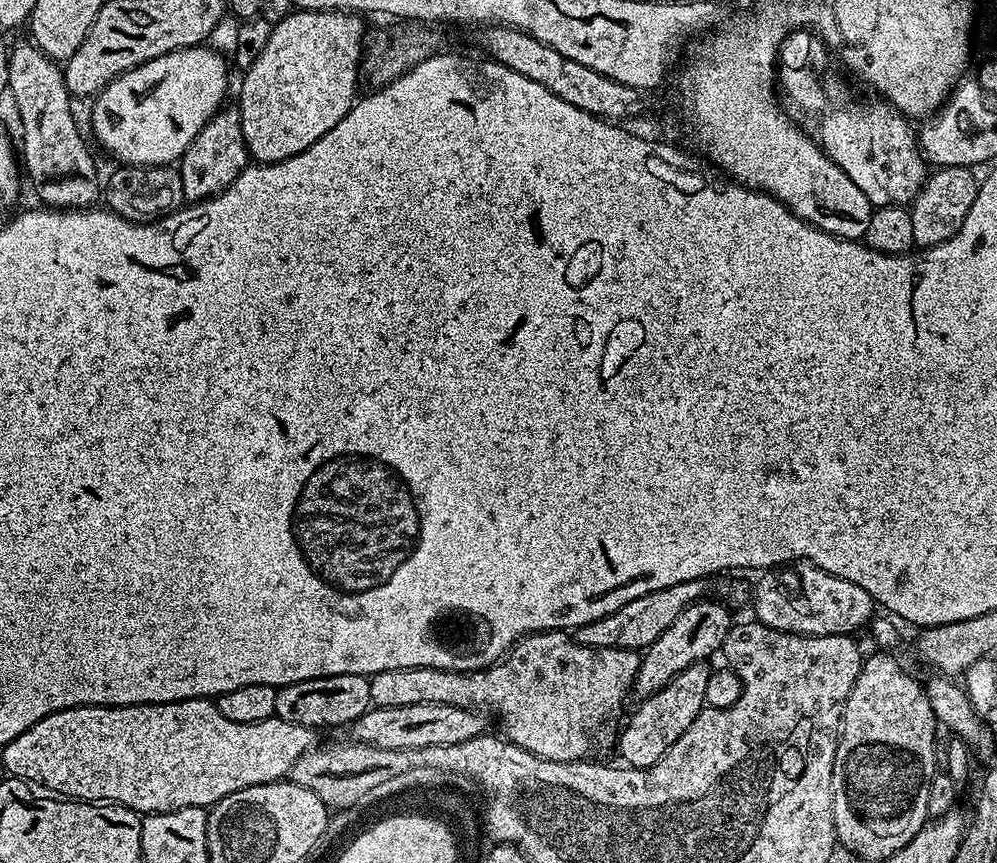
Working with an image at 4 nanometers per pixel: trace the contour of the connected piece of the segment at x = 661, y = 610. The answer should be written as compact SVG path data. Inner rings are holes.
M687 580L678 586L666 586L662 590L654 590L650 594L642 594L642 598L634 598L626 602L618 610L606 614L602 619L589 624L583 624L575 629L574 639L578 644L585 644L588 648L631 648L643 650L649 648L682 614L687 604L695 604L705 595L704 580Z

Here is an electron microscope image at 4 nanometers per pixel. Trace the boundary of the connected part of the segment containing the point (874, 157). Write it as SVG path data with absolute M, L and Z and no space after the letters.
M808 30L789 32L788 37L780 43L778 88L782 93L783 107L793 120L802 121L803 127L814 133L815 139L830 157L833 165L844 172L846 178L850 178L850 182L858 186L858 190L862 190L873 209L885 208L891 204L911 205L930 175L930 165L918 147L917 133L908 125L911 123L901 112L893 108L887 100L855 100L851 90L838 77L828 76L825 80L819 80L814 73L807 72L804 69L804 56L820 56L823 52L826 52L824 41Z

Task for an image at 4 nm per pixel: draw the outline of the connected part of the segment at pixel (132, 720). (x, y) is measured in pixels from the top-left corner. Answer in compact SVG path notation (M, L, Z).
M205 698L202 700L175 700L169 704L122 704L119 706L85 706L82 708L67 708L61 712L55 712L49 716L43 716L38 722L34 722L34 726L30 726L30 730L26 730L22 734L18 734L18 738L14 738L9 744L3 745L2 762L6 766L8 776L23 780L25 782L31 782L33 785L39 786L39 784L45 784L47 791L52 794L67 794L69 797L83 800L85 802L107 802L110 804L120 804L123 808L130 808L137 814L151 814L153 812L173 812L174 810L182 810L183 808L202 808L205 810L211 809L213 804L216 804L222 798L226 798L230 794L234 794L238 790L246 790L250 786L258 786L259 784L274 784L283 781L285 777L289 775L294 766L294 762L298 762L298 758L302 758L302 754L306 754L311 748L317 747L318 739L317 729L307 728L306 726L298 726L294 722L286 722L280 720L276 716L270 717L266 722L250 722L249 724L243 724L242 722L230 722L230 718L226 718L226 714L222 714L216 708L215 703L211 699Z

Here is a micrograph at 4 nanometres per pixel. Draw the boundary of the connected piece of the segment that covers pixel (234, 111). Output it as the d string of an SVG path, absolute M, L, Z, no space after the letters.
M234 104L225 105L208 120L178 162L185 201L199 203L224 192L237 180L249 162L248 147L242 135L240 109Z

